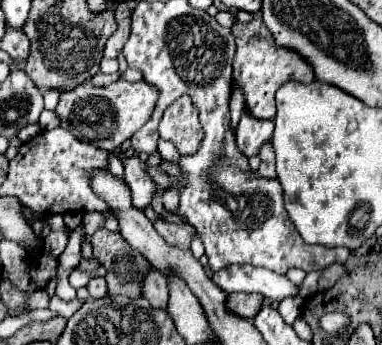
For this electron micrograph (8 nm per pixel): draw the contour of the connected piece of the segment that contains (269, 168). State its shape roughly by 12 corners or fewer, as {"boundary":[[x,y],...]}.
{"boundary":[[271,142],[259,150],[257,174],[275,178],[275,152]]}

